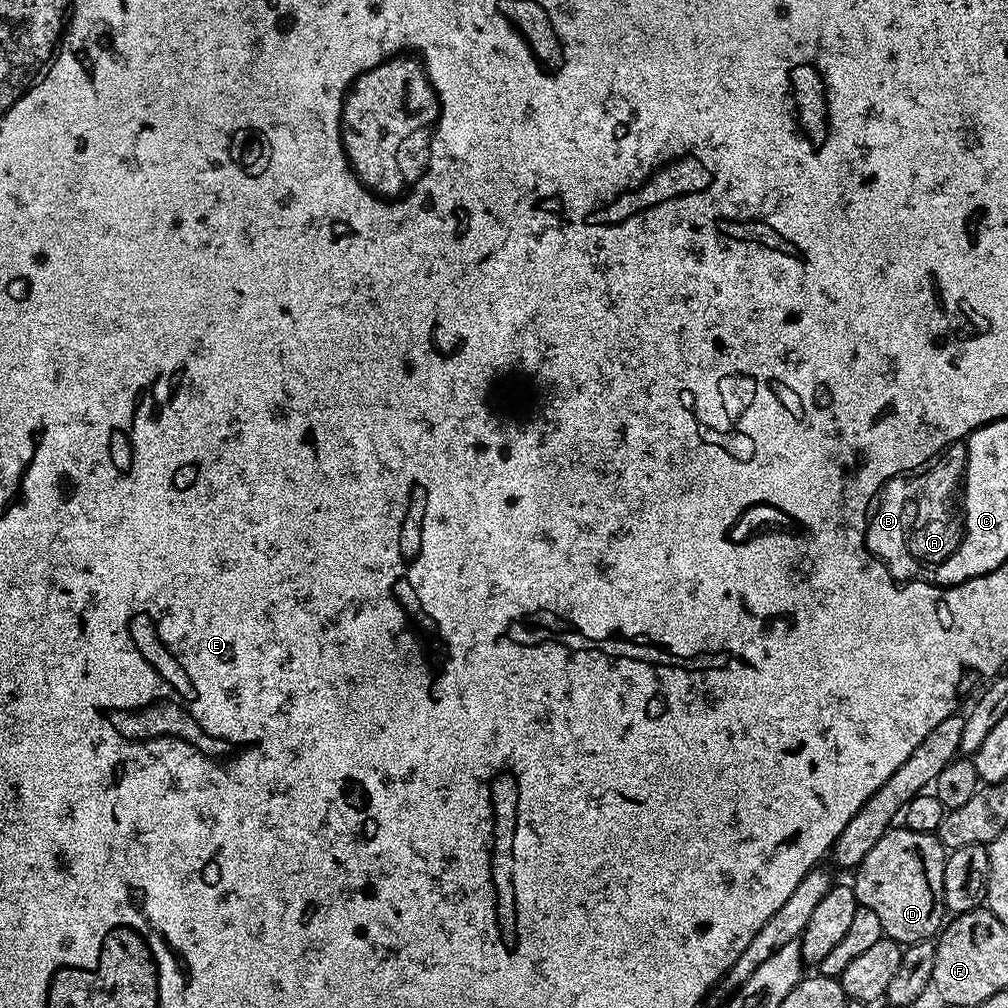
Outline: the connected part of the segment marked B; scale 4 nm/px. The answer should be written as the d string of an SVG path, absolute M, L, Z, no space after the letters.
M918 463L909 465L905 469L899 469L888 476L878 478L878 483L872 488L868 495L868 504L864 508L864 556L868 560L879 566L884 566L890 570L890 574L898 578L908 578L912 580L918 576L924 568L918 568L910 558L906 558L906 540L914 536L906 536L908 532L918 530L918 520L920 520L920 506L924 498L938 498L936 494L928 494L928 480Z

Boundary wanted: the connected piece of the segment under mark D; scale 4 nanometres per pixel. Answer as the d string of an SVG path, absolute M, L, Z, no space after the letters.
M893 826L888 829L866 858L854 869L856 880L851 881L853 890L856 891L856 902L861 908L874 910L882 922L882 930L885 937L895 940L901 946L907 946L914 942L932 940L939 933L946 920L944 906L944 891L942 890L942 874L944 873L944 861L946 849L939 835L930 832L910 830L903 826Z

